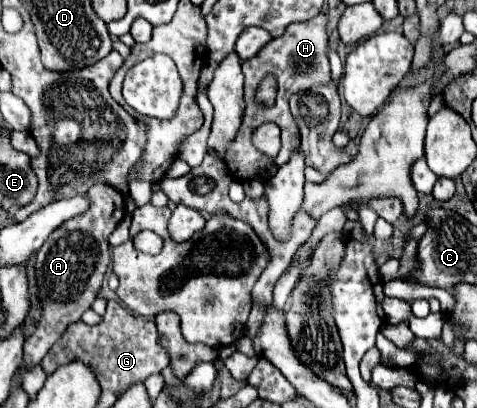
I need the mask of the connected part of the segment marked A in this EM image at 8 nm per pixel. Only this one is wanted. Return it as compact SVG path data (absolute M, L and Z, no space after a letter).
M93 185L87 195L91 197L91 209L87 213L65 221L37 251L37 283L43 315L37 331L25 339L23 359L25 365L39 363L45 353L61 339L71 323L77 323L81 315L91 307L103 277L109 267L109 235L117 229L125 215L125 197L111 185Z

